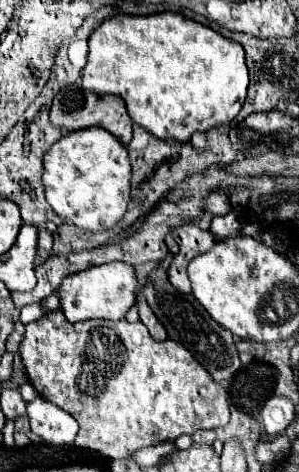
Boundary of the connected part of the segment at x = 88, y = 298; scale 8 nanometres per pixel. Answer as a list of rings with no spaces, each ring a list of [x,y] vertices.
[[[111,262],[65,276],[57,288],[57,296],[65,320],[75,324],[89,318],[107,318],[107,320],[125,318],[127,310],[135,304],[135,290],[137,290],[137,278],[133,266],[123,262]]]

